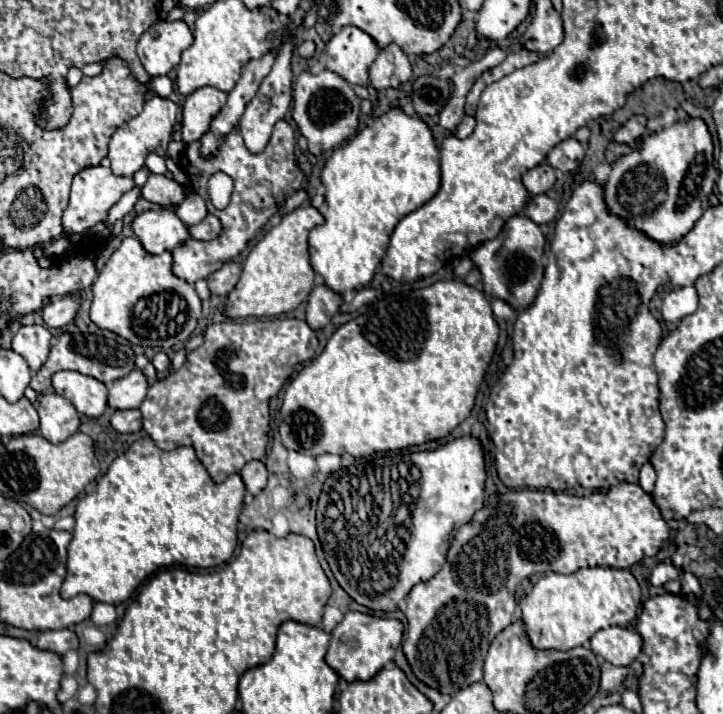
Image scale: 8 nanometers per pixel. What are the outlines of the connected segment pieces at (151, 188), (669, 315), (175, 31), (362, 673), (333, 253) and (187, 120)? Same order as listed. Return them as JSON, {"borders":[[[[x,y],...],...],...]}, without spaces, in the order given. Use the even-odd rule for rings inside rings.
{"borders":[[[[151,174],[141,188],[141,196],[149,202],[167,206],[167,204],[181,204],[185,194],[179,182],[165,178],[163,174]]],[[[693,286],[671,290],[661,306],[661,316],[665,322],[677,322],[697,310],[697,292]]],[[[159,20],[137,42],[137,56],[151,76],[169,74],[181,52],[193,44],[193,34],[183,20]]],[[[349,610],[345,618],[331,632],[331,644],[329,644],[325,662],[347,682],[367,680],[367,678],[373,678],[383,666],[387,666],[393,660],[401,640],[403,640],[401,620],[379,618],[379,616]]],[[[389,108],[383,116],[375,118],[371,126],[363,126],[353,140],[333,152],[321,172],[321,182],[327,188],[325,200],[329,210],[325,214],[325,224],[309,232],[311,264],[331,290],[339,290],[339,294],[345,290],[359,290],[371,282],[375,268],[383,260],[397,218],[407,216],[437,194],[441,182],[439,150],[425,120],[407,116],[401,108]]],[[[203,86],[185,98],[181,130],[185,144],[199,140],[209,130],[209,124],[223,108],[223,102],[227,102],[227,94],[213,86]]]]}

